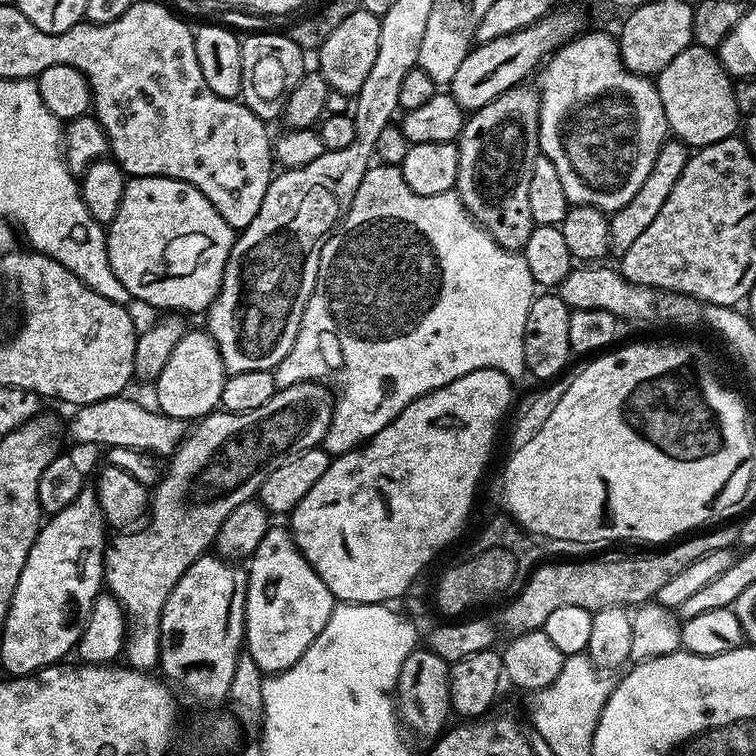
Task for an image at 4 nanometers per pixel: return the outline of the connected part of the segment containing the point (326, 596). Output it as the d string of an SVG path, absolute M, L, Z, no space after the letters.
M269 527L262 542L258 542L258 546L252 551L246 564L246 571L248 593L244 599L244 643L247 655L254 658L260 671L265 674L284 672L290 666L294 666L294 662L298 662L302 654L306 654L314 638L322 634L322 626L330 622L330 614L334 607L333 594L326 586L326 582L318 578L310 562L306 562L306 558L298 550L298 546L292 540L292 533L287 527Z

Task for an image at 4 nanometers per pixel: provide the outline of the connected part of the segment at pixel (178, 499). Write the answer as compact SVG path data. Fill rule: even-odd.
M315 380L298 382L294 386L279 389L274 398L270 398L270 402L265 402L263 406L258 406L258 410L217 410L201 416L189 427L188 435L167 461L169 464L164 477L155 481L156 489L151 489L150 511L146 516L148 525L145 528L121 531L113 540L111 537L104 550L104 582L107 591L122 606L126 621L122 656L127 667L152 670L159 665L162 606L166 606L166 598L170 590L174 590L178 578L182 578L188 567L215 545L218 530L230 510L253 499L259 493L262 482L266 482L275 468L300 455L307 448L317 447L323 441L324 435L332 426L334 407L334 392L328 386L327 383Z

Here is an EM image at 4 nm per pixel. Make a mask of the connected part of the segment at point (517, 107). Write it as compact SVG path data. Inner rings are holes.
M528 86L511 88L506 90L506 94L502 94L498 98L494 98L494 102L490 102L486 106L482 106L477 112L471 113L464 121L464 127L460 130L458 137L458 147L460 150L460 161L458 162L458 178L456 179L456 187L454 189L460 201L464 203L464 208L469 214L480 223L485 230L494 238L494 242L498 242L504 248L513 250L522 250L526 246L526 242L530 238L532 229L532 215L530 214L530 170L534 170L534 158L541 155L540 150L540 93L528 89Z

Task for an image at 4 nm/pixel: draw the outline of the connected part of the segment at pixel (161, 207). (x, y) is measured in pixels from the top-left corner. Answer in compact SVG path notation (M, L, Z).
M165 176L131 177L125 183L122 202L118 206L118 214L114 214L112 223L107 225L106 235L108 238L110 266L114 270L114 274L118 274L118 282L122 282L122 286L126 286L126 290L132 295L133 301L139 302L141 300L142 303L149 304L152 308L164 308L160 310L167 310L172 314L185 314L184 312L203 313L212 305L218 290L222 286L224 267L228 261L232 244L236 241L237 237L237 233L228 225L226 218L222 218L222 214L218 214L218 210L214 210L210 198L206 198L206 194L202 194L194 186L190 186L186 182L175 180L174 178L166 178Z

